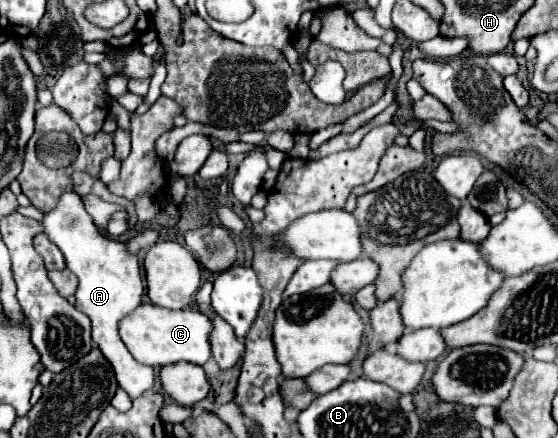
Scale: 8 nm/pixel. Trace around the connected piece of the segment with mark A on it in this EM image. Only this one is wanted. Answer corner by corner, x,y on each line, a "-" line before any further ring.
63,193
59,197
57,207
45,213
39,223
43,227
43,233
49,237
49,241
61,249
67,269
73,271
79,279
79,287
75,293
77,297
75,307
91,319
93,341
99,345
105,359
113,365
119,387
125,389
131,399
137,399
145,391
151,391
155,387
153,367
139,363
129,353
129,349
125,347
119,335
119,321
141,305
143,281
141,281
137,257
129,255
121,241
107,239
99,233
77,193

